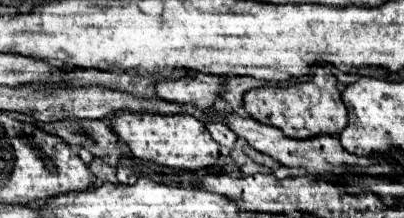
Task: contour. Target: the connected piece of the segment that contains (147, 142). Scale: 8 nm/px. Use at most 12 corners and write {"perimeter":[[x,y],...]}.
{"perimeter":[[122,111],[132,155],[172,169],[212,167],[220,145],[192,115]]}

